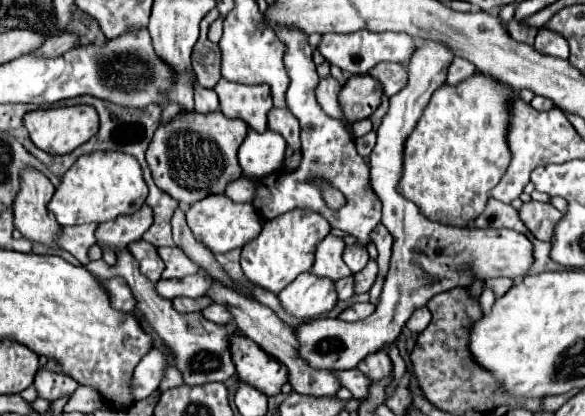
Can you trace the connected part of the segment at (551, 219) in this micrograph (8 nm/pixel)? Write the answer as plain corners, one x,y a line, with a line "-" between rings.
537,201
523,203
523,207
519,209
519,215
521,215
521,221
529,227
529,231
541,241
553,239
553,229
557,221
563,217
563,213
557,211
551,203
537,203

